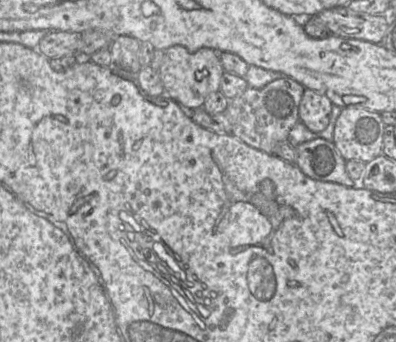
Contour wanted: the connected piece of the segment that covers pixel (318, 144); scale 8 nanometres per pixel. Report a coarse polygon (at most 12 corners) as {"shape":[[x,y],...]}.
{"shape":[[333,141],[299,144],[295,165],[314,180],[353,187]]}

